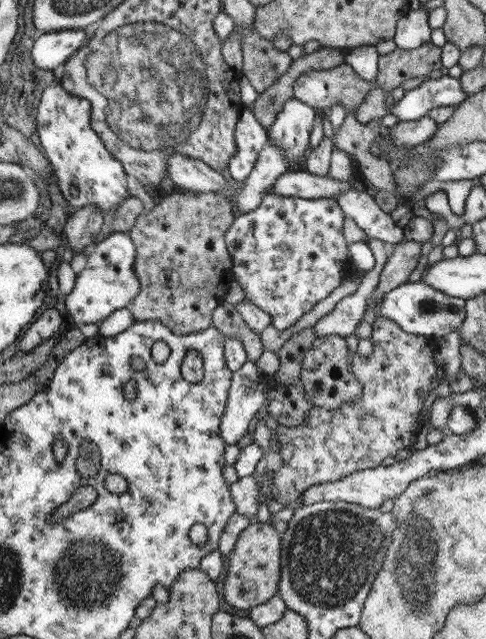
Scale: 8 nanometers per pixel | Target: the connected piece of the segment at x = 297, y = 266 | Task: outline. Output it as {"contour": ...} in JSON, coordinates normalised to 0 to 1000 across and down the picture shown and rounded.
{"contour":[[[556,300],[535,322],[490,338],[469,363],[477,432],[502,451],[510,473],[543,485],[568,516],[601,513],[621,491],[667,469],[708,432],[716,394],[700,366],[704,332],[687,313],[630,313]]]}

